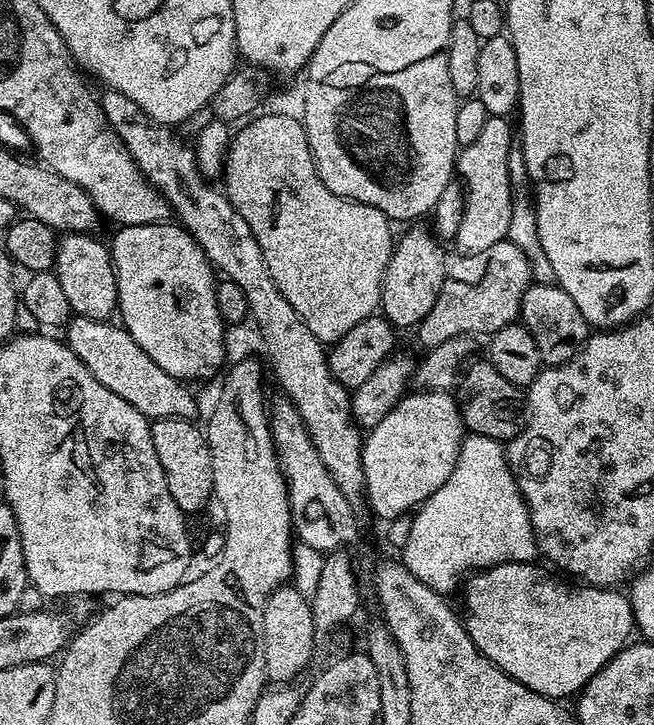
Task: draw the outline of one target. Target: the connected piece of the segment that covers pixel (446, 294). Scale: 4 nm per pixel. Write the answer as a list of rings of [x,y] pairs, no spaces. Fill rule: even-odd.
[[[505,238],[487,250],[464,254],[461,260],[448,269],[448,279],[442,282],[434,310],[415,329],[421,349],[442,346],[446,338],[455,336],[491,336],[508,324],[515,323],[520,315],[521,296],[532,283],[530,262],[518,245]]]

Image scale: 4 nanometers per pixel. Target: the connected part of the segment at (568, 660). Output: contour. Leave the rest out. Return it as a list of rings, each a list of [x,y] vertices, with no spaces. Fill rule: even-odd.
[[[506,562],[493,568],[481,568],[471,573],[462,588],[462,593],[464,592],[464,612],[462,608],[462,619],[464,629],[470,634],[474,646],[478,646],[478,650],[482,654],[486,654],[486,658],[490,658],[490,662],[494,662],[494,666],[498,666],[506,674],[510,674],[510,678],[522,682],[522,686],[526,686],[538,694],[548,696],[550,699],[560,702],[563,701],[563,696],[569,696],[569,698],[575,697],[580,689],[586,686],[586,682],[590,682],[590,678],[594,678],[594,674],[598,674],[598,670],[602,670],[602,666],[606,666],[606,662],[610,662],[610,658],[618,655],[625,644],[633,639],[636,619],[632,613],[631,599],[625,593],[623,596],[620,590],[617,590],[615,587],[594,588],[591,586],[576,586],[580,588],[571,588],[570,585],[563,584],[560,580],[555,580],[547,572],[547,570],[549,571],[547,567],[544,567],[545,569],[539,568],[538,565],[539,563],[536,562],[526,564]]]

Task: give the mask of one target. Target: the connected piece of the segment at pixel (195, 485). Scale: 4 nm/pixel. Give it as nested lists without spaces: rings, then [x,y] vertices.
[[[162,418],[151,421],[154,450],[158,454],[158,462],[162,462],[162,470],[166,474],[166,486],[170,486],[170,494],[174,502],[185,514],[200,512],[213,499],[214,470],[210,462],[210,446],[208,437],[195,427],[193,421],[182,418]]]

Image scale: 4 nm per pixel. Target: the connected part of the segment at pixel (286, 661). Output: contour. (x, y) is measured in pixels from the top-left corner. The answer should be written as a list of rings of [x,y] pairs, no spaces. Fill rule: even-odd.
[[[281,586],[268,595],[262,618],[264,670],[267,679],[276,686],[287,685],[295,676],[300,676],[307,670],[318,639],[309,597],[292,587]]]

